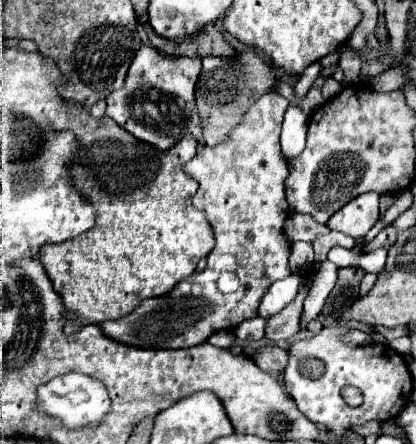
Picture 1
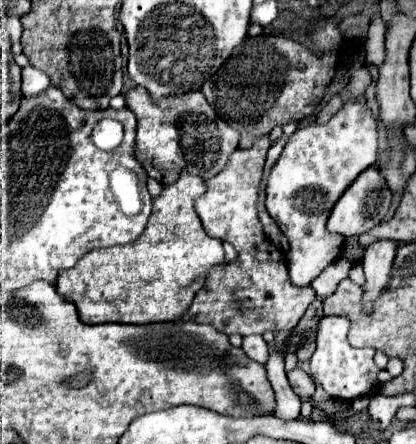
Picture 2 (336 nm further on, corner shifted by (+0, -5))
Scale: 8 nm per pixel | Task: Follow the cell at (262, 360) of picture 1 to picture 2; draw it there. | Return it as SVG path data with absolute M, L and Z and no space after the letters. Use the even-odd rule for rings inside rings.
M295 368L293 372L287 374L287 378L289 378L289 384L297 396L313 396L315 384L307 372L303 372L301 368Z

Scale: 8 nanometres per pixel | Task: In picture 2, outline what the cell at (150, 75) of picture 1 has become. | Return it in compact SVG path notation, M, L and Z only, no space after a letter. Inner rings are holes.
M133 88L127 96L127 108L137 116L137 144L135 156L145 166L149 178L169 184L179 178L179 170L189 170L203 180L213 178L225 168L229 156L237 150L239 132L221 120L205 100L203 92L189 92L169 96L165 100L151 100L145 88Z

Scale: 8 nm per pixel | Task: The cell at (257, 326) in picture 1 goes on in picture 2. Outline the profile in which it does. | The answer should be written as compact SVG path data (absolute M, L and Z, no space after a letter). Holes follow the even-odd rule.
M255 334L255 336L245 336L241 348L243 348L243 352L245 352L251 360L255 360L255 362L259 362L259 364L265 364L267 358L269 358L269 346L267 346L267 342L263 340L263 336L259 336L259 334Z

